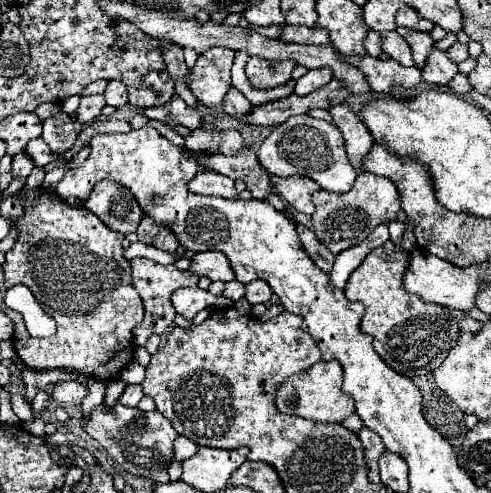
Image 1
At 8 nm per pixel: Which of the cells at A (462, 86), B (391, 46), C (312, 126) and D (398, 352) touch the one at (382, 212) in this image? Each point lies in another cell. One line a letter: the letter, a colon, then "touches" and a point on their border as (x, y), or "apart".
A: apart
B: apart
C: touches (341, 192)
D: touches (404, 249)

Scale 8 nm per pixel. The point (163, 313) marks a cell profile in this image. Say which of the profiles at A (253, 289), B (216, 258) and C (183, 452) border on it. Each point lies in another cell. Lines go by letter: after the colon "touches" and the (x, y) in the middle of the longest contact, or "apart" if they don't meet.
A: apart
B: touches (194, 273)
C: apart

